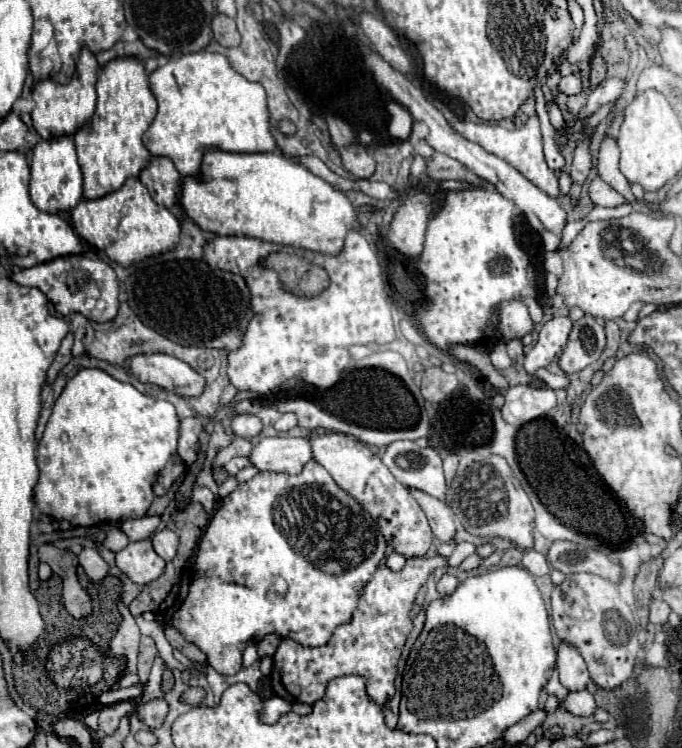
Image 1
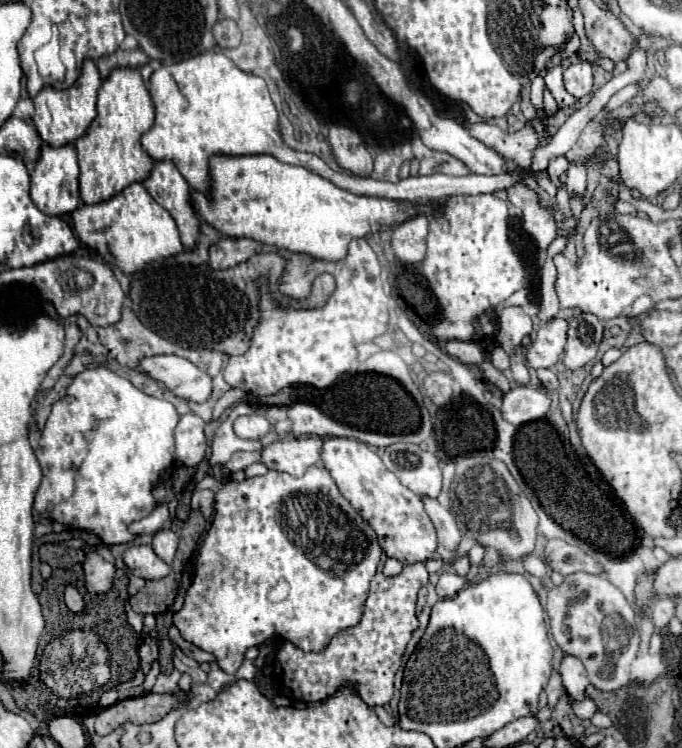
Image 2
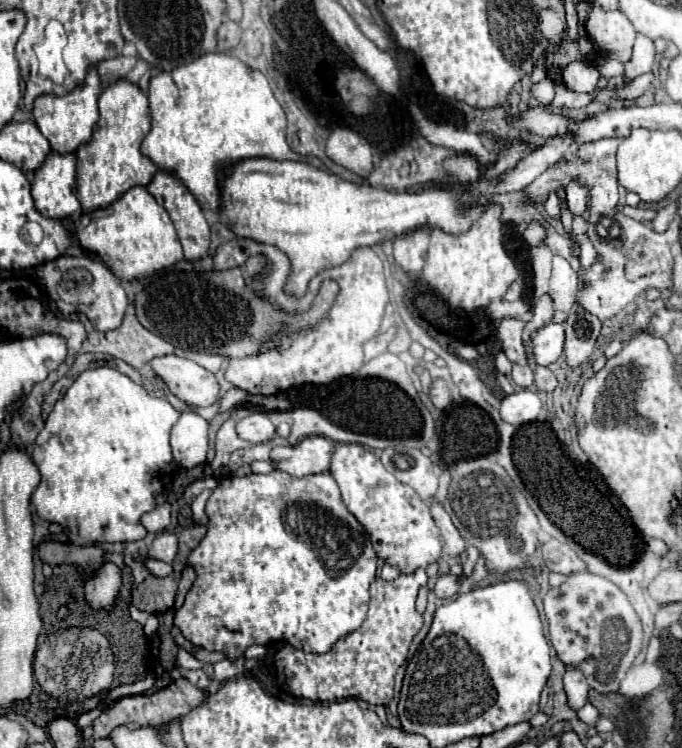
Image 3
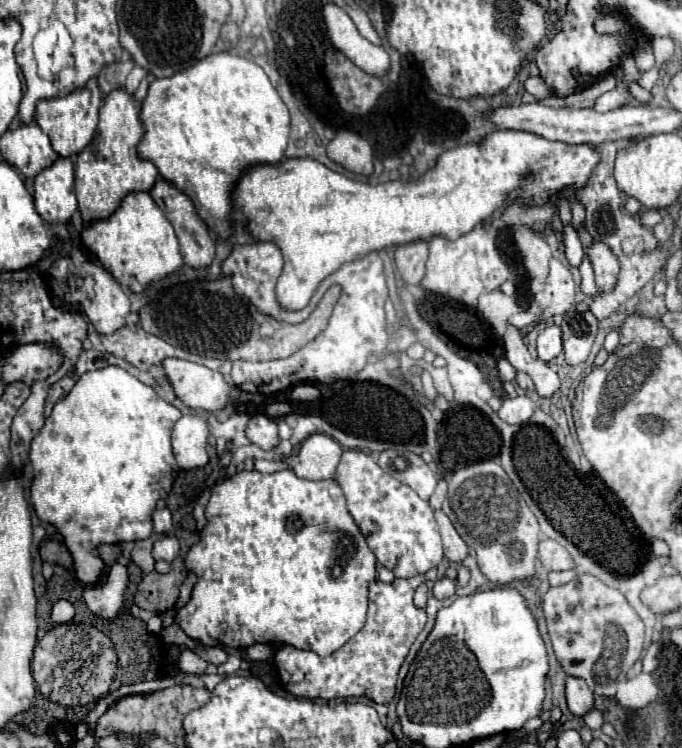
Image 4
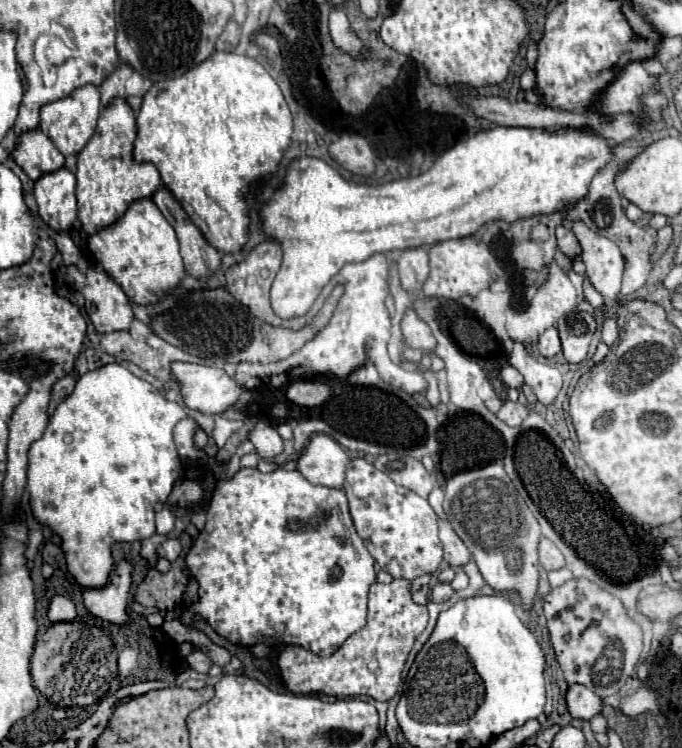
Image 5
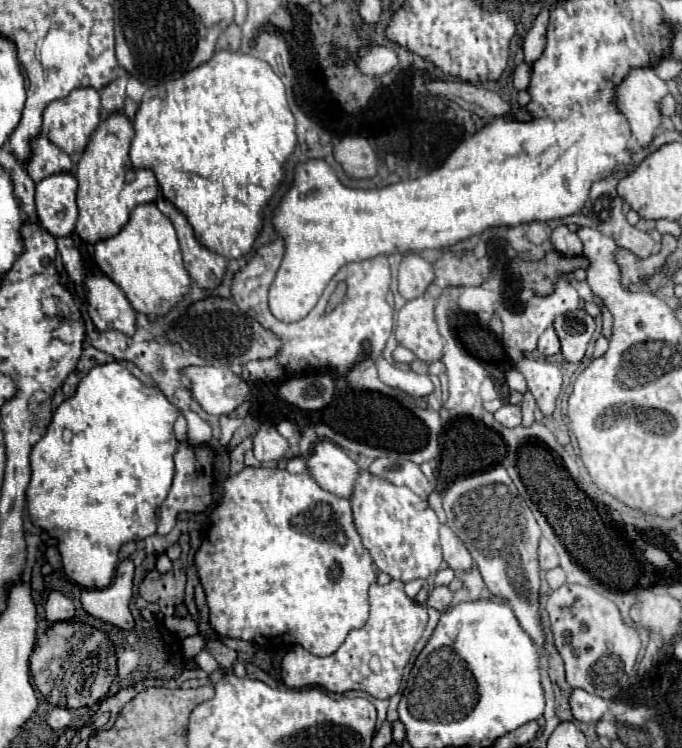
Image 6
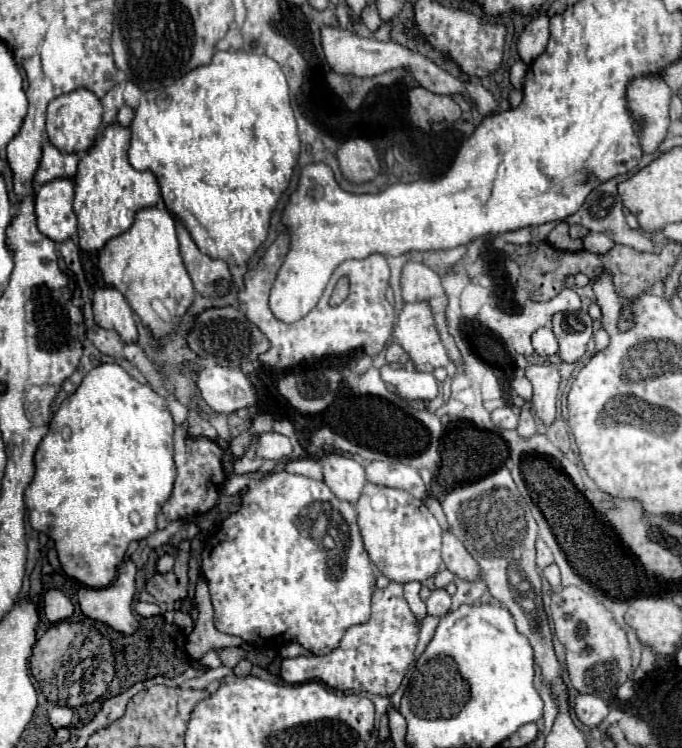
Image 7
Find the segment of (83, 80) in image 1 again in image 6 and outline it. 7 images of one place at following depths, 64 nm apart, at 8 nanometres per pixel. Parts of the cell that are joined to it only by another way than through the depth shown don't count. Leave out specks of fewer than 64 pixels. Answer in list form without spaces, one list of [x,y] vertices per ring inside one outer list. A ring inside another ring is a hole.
[[[76,88],[66,98],[54,100],[46,106],[44,122],[42,122],[42,134],[46,134],[46,138],[50,138],[50,142],[54,142],[66,154],[82,152],[86,148],[86,142],[88,142],[90,134],[94,132],[94,128],[100,122],[100,110],[102,110],[102,106],[100,106],[98,90]]]

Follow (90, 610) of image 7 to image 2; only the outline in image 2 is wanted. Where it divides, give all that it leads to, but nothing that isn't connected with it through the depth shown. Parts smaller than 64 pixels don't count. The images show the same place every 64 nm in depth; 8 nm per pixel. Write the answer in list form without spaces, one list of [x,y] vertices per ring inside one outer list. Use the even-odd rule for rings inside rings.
[[[86,550],[84,560],[84,576],[86,576],[86,588],[88,592],[104,594],[112,586],[112,576],[116,568],[112,562],[104,560],[96,550]]]

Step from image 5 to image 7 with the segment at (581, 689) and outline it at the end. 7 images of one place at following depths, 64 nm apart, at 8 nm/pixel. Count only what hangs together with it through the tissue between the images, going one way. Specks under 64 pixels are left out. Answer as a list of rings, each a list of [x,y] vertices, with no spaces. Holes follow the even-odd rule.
[[[578,694],[574,700],[574,712],[584,726],[598,726],[608,716],[608,704],[592,694]]]

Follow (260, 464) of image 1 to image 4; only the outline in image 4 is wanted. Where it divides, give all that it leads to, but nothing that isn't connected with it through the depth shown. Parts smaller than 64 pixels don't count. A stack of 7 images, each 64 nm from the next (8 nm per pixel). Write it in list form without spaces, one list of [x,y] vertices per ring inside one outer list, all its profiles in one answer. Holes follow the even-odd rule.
[[[312,434],[302,442],[298,452],[282,456],[282,462],[290,470],[294,470],[298,478],[324,480],[324,478],[334,478],[340,454],[342,446],[334,442],[334,438],[326,434]]]

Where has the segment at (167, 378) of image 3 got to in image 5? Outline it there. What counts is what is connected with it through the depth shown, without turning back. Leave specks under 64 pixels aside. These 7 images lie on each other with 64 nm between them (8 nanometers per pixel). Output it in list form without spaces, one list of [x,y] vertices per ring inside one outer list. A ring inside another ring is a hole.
[[[172,362],[170,370],[180,384],[186,408],[200,410],[204,414],[222,414],[244,392],[244,388],[238,386],[234,378],[230,378],[220,368],[190,362]]]

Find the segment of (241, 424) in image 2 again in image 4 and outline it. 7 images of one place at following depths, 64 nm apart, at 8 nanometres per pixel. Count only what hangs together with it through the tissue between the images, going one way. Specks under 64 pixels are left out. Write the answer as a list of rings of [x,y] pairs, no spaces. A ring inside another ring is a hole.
[[[264,414],[252,416],[252,418],[248,420],[244,432],[246,432],[246,438],[248,438],[252,444],[256,444],[256,446],[260,446],[260,448],[264,448],[264,450],[270,450],[270,448],[276,446],[278,440],[280,440],[274,420],[268,418],[268,416],[264,416]]]

